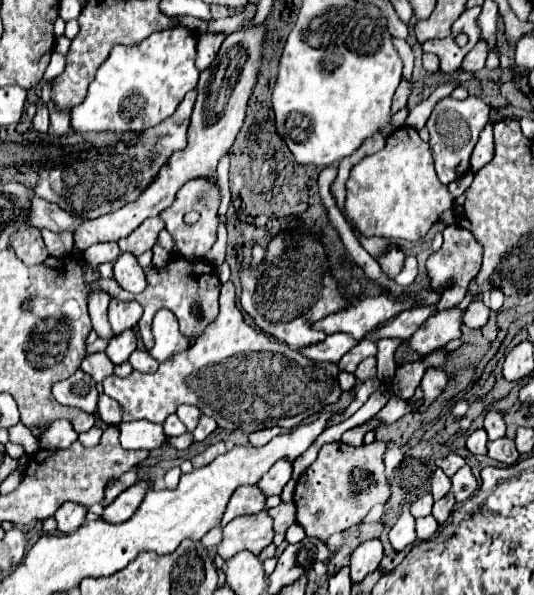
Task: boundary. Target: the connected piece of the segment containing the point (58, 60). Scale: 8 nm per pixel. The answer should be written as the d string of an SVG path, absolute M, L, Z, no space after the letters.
M54 51L54 53L52 53L52 59L50 59L50 65L46 67L46 73L44 73L44 81L42 81L42 85L44 85L46 81L50 81L52 77L60 75L62 71L64 71L64 55L58 53L58 51Z

